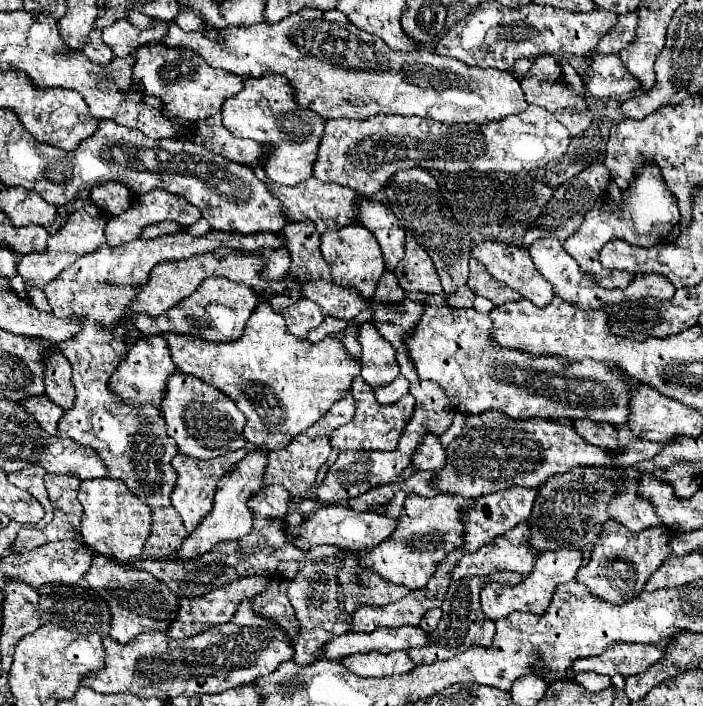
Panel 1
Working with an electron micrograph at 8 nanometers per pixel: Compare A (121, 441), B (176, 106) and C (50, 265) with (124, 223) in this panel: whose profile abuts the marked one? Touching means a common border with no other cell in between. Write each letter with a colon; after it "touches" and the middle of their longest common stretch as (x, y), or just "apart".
A: touches (121, 244)
B: apart
C: touches (104, 230)

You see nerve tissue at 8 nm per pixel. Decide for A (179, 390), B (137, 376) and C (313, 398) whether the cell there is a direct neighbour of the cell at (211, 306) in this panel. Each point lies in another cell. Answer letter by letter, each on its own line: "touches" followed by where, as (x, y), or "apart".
A: apart
B: touches (151, 334)
C: touches (215, 341)

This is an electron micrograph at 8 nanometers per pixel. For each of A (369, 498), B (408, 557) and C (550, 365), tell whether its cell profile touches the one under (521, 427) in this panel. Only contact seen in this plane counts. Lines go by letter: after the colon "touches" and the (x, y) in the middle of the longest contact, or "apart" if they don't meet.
A: touches (431, 481)
B: touches (457, 494)
C: touches (512, 417)

